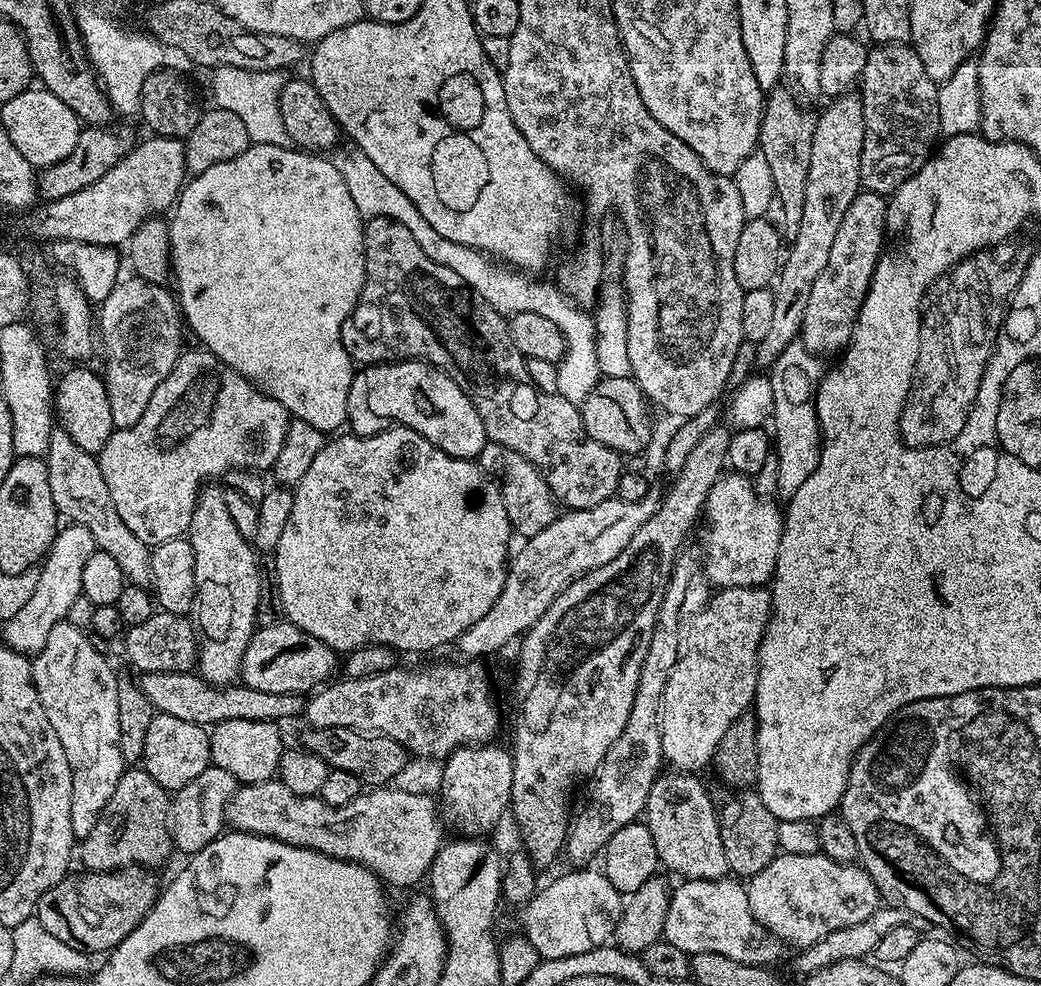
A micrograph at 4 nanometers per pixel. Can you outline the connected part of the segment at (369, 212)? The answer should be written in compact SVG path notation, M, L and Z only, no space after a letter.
M352 148L350 150L351 151L343 158L342 162L339 161L338 167L340 169L340 173L343 174L343 181L346 182L346 188L348 189L348 191L350 193L350 198L354 199L354 206L357 207L358 212L361 216L361 219L369 220L374 217L384 216L384 217L390 217L391 220L398 221L398 223L400 225L406 227L406 230L410 231L410 234L413 235L414 240L416 242L418 242L418 246L422 247L422 252L424 254L426 254L426 256L428 258L430 258L430 260L432 262L435 262L440 266L445 266L445 268L448 270L454 271L454 274L456 274L458 276L458 278L461 281L463 281L464 284L470 286L473 290L475 290L475 292L478 295L483 296L485 298L496 298L496 297L492 297L492 296L516 296L516 304L517 305L515 307L517 309L519 309L519 311L533 312L534 314L542 314L542 318L547 318L549 320L549 322L554 322L554 326L558 326L558 330L560 331L560 333L562 334L562 338L564 339L564 357L560 360L559 364L556 365L556 373L558 374L558 394L562 398L566 398L571 404L575 404L577 406L583 404L584 400L586 398L590 398L590 394L594 390L594 386L596 385L596 383L598 383L602 379L602 377L600 375L600 367L598 366L598 354L596 353L596 322L595 322L595 319L593 319L593 317L591 315L589 315L589 313L587 316L587 314L584 313L587 311L585 311L585 309L583 307L573 304L572 301L569 300L564 295L564 293L561 292L560 289L556 287L555 283L548 282L548 284L546 284L544 281L540 280L542 278L529 278L527 275L521 274L519 271L509 270L507 267L504 267L504 266L499 266L500 268L495 268L494 265L488 264L488 263L492 263L492 262L490 262L489 257L487 255L484 255L483 253L480 253L479 251L477 251L476 248L462 246L461 243L453 242L450 239L443 237L442 234L439 234L438 231L434 230L434 228L432 226L430 226L430 222L427 222L426 218L423 218L422 214L419 213L418 208L416 206L414 206L414 204L413 204L413 202L411 202L410 198L408 198L406 196L406 194L404 194L402 192L402 190L399 190L398 186L394 186L394 184L392 182L390 182L390 180L388 178L386 178L386 176L384 174L382 174L382 172L380 170L378 170L378 168L376 166L374 166L374 162L372 162L370 160L370 158L365 156L364 151L357 149L357 148Z

